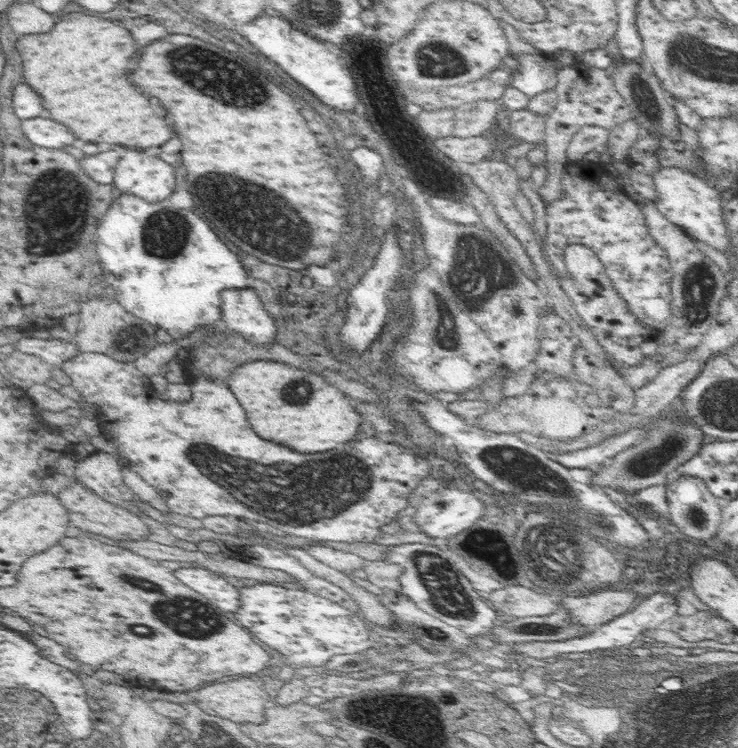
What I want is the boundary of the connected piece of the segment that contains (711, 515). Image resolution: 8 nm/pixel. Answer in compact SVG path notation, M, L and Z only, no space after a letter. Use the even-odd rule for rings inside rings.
M680 475L672 485L667 485L667 508L672 515L672 522L692 540L704 541L718 536L721 524L721 508L716 503L716 497L708 490L706 483L698 477Z

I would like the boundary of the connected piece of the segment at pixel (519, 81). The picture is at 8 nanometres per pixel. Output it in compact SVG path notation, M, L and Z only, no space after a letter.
M513 54L519 66L511 71L510 86L517 88L520 92L532 99L540 92L554 89L556 87L556 69L544 58L544 54Z

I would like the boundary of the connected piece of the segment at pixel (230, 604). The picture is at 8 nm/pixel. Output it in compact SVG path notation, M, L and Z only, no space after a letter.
M180 564L173 574L196 591L198 596L204 596L204 600L210 600L214 606L224 608L226 612L236 612L242 604L238 586L222 575L186 564Z

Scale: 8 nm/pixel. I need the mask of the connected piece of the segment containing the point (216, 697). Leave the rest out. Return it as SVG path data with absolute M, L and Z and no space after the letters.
M250 678L232 682L205 684L202 690L195 690L198 703L220 718L240 724L262 724L264 718L264 692Z

